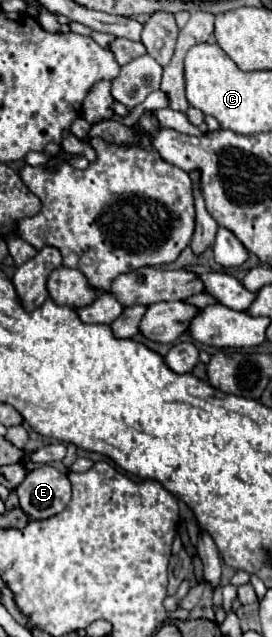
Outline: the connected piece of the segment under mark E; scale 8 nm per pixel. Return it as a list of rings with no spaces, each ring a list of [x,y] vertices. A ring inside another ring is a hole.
[[[42,465],[28,473],[18,485],[18,499],[22,511],[26,511],[30,519],[48,519],[68,505],[70,491],[72,485],[64,473]]]

